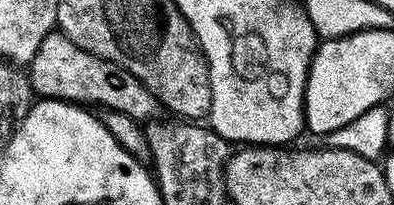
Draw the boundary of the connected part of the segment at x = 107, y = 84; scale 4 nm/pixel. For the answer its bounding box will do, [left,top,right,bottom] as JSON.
[26,32,157,120]

